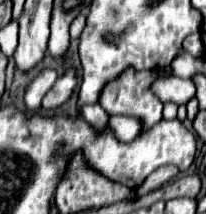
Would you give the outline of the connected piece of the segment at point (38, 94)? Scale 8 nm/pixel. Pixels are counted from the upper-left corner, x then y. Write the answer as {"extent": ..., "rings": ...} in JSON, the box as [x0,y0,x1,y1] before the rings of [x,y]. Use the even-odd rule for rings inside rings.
{"extent":[25,70,55,108],"rings":[[[43,70],[39,72],[39,76],[27,86],[27,92],[25,92],[25,104],[29,108],[37,108],[43,100],[43,96],[49,92],[49,88],[53,86],[55,82],[55,72],[53,70]]]}

